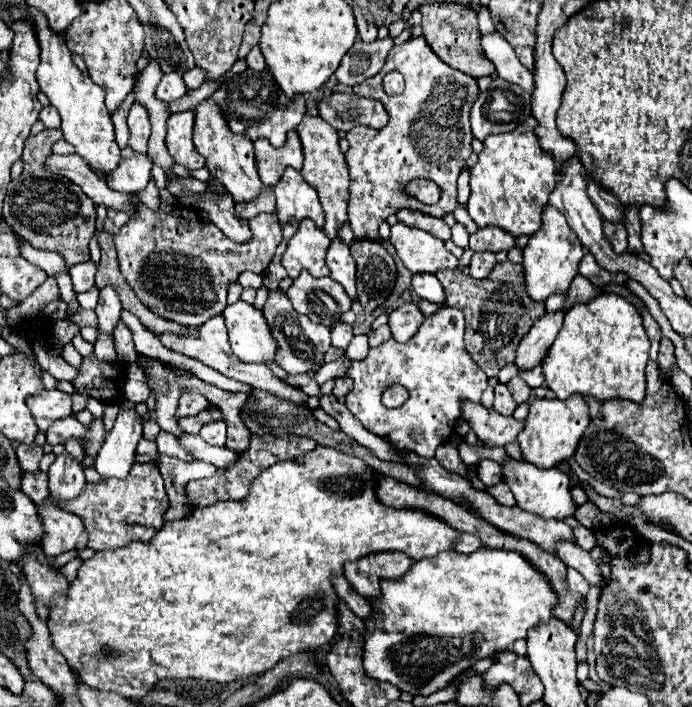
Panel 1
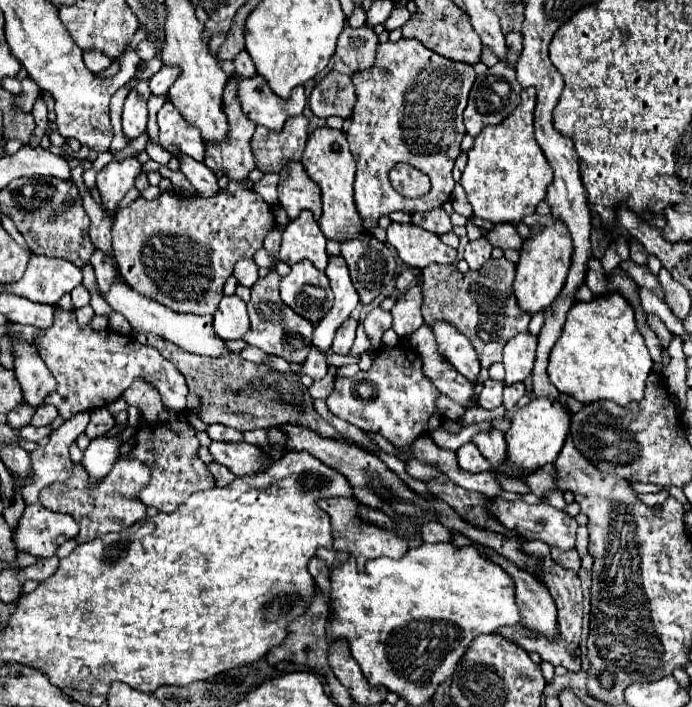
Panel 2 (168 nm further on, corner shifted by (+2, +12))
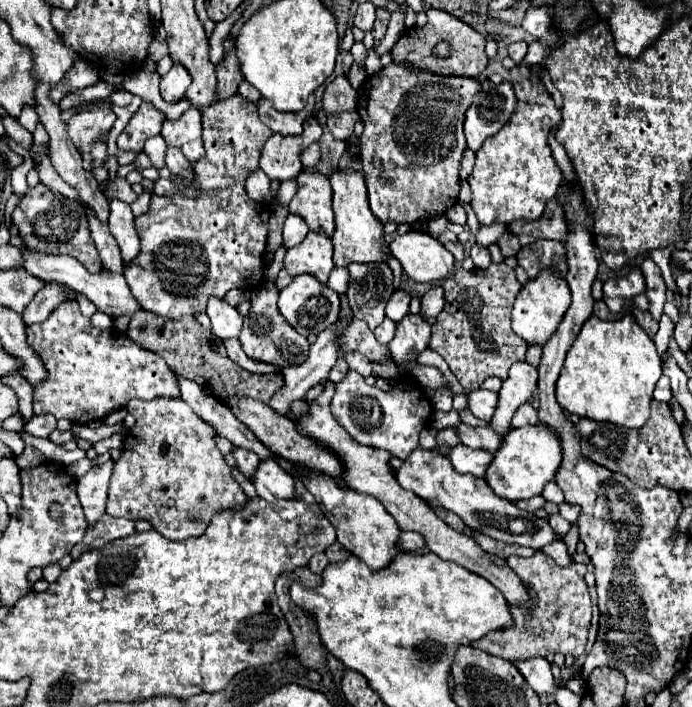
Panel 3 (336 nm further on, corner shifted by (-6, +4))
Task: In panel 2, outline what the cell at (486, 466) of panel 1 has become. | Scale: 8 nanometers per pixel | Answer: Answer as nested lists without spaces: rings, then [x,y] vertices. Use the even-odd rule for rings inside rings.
[[[468,442],[464,446],[460,446],[456,450],[456,458],[458,458],[458,466],[466,472],[484,472],[484,470],[492,470],[490,462],[478,452],[478,448]]]

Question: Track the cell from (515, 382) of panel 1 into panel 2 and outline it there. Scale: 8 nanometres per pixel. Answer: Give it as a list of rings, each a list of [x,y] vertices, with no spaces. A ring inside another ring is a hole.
[[[518,382],[518,384],[514,384],[514,386],[504,386],[502,406],[504,406],[506,410],[512,410],[512,408],[516,406],[516,402],[524,396],[524,392],[526,392],[526,388],[524,388],[522,382]]]

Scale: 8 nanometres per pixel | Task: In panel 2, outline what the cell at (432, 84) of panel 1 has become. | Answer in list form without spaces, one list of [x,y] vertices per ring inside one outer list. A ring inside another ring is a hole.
[[[402,38],[398,42],[378,44],[374,68],[356,72],[352,80],[358,100],[354,104],[352,124],[346,138],[358,164],[354,196],[366,232],[372,232],[378,226],[380,216],[396,210],[414,214],[442,208],[442,204],[450,200],[456,184],[452,168],[460,156],[460,142],[466,134],[462,112],[476,80],[474,68],[438,56],[418,40]],[[398,162],[420,168],[432,182],[430,192],[420,198],[398,194],[388,180],[388,172]]]

